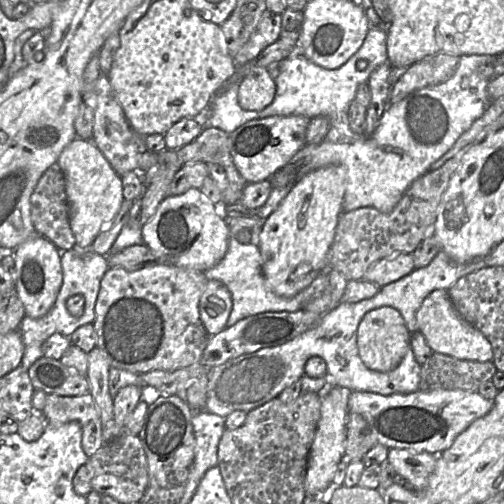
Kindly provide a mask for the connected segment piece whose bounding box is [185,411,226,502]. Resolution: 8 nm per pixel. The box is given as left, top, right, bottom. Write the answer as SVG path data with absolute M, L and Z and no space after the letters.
M194 411L194 460L185 486L188 502L208 469L218 466L218 445L226 430L225 417L206 411Z

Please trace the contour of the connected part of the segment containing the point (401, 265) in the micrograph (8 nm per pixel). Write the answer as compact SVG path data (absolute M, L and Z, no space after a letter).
M395 254L373 263L362 279L383 287L403 278L413 270L415 266L412 254Z

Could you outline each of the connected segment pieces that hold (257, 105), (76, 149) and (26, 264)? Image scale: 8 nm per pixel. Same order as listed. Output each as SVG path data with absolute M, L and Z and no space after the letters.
M256 66L241 81L238 102L244 110L261 111L273 102L275 95L275 80L266 68Z
M75 138L62 151L57 163L65 176L69 220L76 239L75 247L88 249L121 209L124 202L122 178L91 140Z
M43 236L20 244L13 252L15 262L15 287L24 304L26 315L38 319L45 316L54 306L63 283L61 251Z

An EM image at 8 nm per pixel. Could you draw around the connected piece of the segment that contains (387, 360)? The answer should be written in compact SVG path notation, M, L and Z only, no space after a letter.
M389 306L366 313L357 329L357 346L359 356L367 368L379 372L396 368L410 346L410 332L401 313Z

